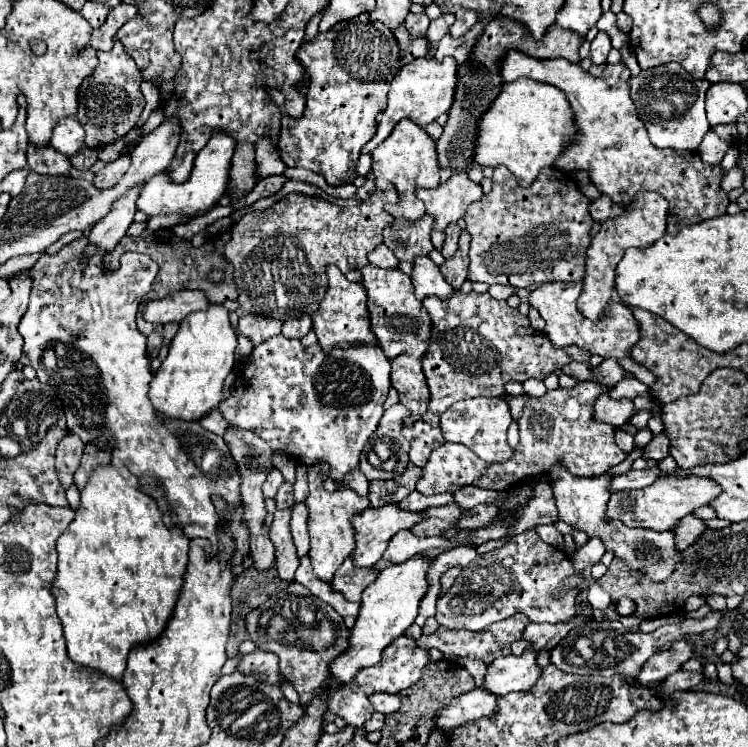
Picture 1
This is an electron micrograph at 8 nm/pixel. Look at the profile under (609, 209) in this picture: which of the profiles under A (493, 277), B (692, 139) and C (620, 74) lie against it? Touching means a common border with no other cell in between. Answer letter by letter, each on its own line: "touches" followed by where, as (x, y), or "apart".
A: touches (589, 212)
B: apart
C: touches (613, 200)

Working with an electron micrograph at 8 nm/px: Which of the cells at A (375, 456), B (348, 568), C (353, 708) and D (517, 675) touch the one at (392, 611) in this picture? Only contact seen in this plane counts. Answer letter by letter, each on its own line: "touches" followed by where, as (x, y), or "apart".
A: apart
B: touches (367, 586)
C: touches (369, 666)
D: apart

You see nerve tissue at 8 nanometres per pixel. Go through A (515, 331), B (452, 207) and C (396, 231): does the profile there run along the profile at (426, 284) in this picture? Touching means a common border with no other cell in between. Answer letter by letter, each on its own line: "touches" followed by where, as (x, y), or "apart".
A: touches (437, 296)
B: apart
C: touches (418, 255)

